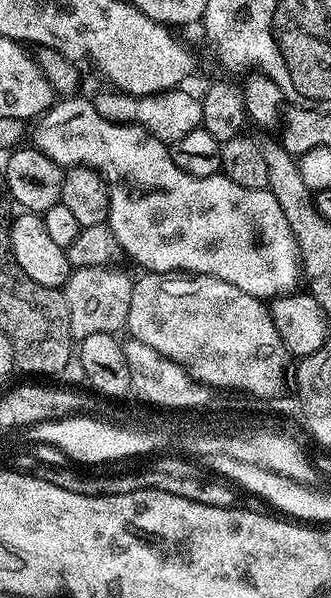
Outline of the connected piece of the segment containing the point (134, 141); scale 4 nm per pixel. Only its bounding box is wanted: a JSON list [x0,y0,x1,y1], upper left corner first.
[34,94,300,298]

